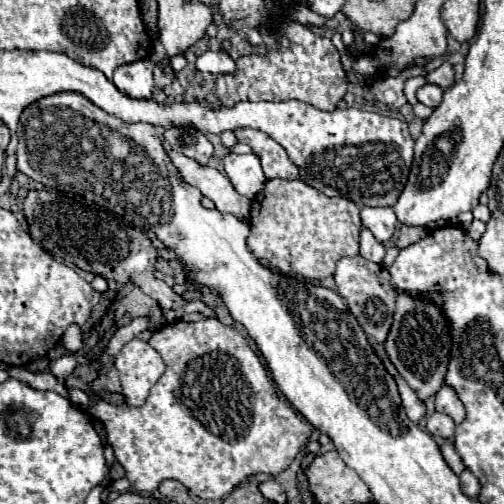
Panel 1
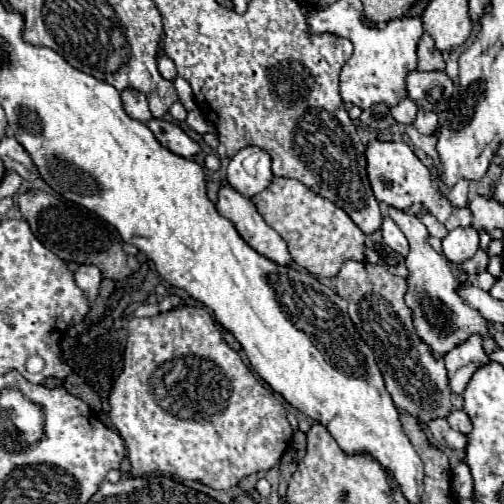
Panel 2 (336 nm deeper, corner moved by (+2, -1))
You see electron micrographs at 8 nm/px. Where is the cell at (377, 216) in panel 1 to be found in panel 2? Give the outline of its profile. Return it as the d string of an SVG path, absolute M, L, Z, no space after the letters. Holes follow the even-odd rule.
M384 217L382 221L382 235L384 235L384 241L388 247L392 247L396 253L400 255L408 255L410 247L408 247L408 241L404 237L404 233L398 229L398 225L390 219L390 217Z

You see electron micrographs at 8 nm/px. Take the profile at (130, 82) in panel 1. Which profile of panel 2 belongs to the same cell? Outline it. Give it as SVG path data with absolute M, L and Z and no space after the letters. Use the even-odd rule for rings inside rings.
M124 89L122 91L122 103L124 103L126 113L132 119L138 119L142 123L152 119L152 113L148 109L148 101L146 101L146 97L140 91L136 91L136 89Z

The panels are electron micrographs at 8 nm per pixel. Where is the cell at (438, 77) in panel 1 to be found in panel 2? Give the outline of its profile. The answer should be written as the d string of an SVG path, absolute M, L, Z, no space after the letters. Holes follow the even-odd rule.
M424 33L418 41L418 71L442 71L446 65L444 65L444 59L442 59L442 53L434 47L434 41L428 33Z

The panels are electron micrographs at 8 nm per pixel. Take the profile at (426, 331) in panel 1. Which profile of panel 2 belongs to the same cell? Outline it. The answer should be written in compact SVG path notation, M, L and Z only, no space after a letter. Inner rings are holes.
M396 207L388 209L388 215L394 219L394 223L400 227L400 231L406 235L408 243L410 243L410 255L406 257L406 267L410 271L408 277L408 293L406 293L406 305L412 309L414 315L414 327L418 331L418 335L432 347L434 355L446 355L452 347L456 347L458 343L466 341L472 333L482 335L484 339L484 347L490 353L494 347L498 347L490 337L488 337L488 329L486 329L486 321L482 319L482 315L478 311L474 311L472 307L468 307L460 295L456 293L460 281L452 275L450 271L450 263L446 261L444 255L436 253L430 243L428 243L428 231L424 227L424 223L406 213L406 211L398 211Z

